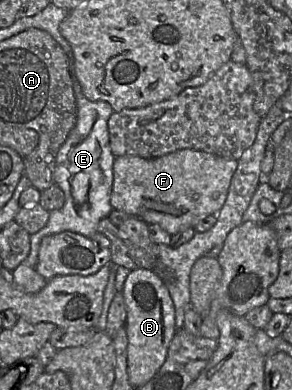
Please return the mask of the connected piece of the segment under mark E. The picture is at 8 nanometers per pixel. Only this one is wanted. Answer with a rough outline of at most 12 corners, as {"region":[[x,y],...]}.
{"region":[[71,79],[77,121],[57,153],[61,209],[32,236],[91,237],[113,210],[115,156],[107,101],[89,100]]}

